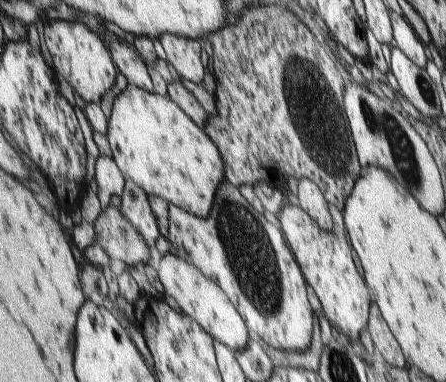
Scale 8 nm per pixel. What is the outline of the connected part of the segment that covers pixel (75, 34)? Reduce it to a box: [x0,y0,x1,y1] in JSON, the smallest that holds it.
[41,21,116,103]

